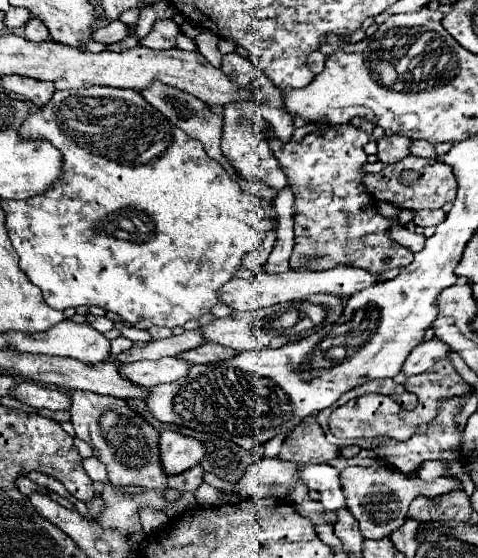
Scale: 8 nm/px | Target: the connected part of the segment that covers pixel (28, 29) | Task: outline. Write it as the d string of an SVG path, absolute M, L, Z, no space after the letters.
M33 17L25 25L25 39L29 39L29 41L47 41L49 39L49 31L39 19Z

